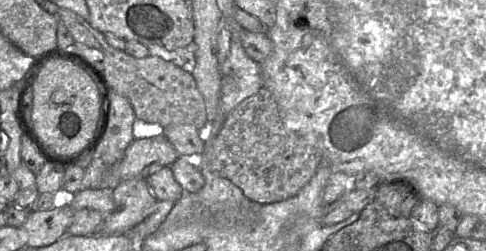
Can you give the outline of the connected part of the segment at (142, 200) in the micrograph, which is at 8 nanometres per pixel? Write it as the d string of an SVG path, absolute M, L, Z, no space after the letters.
M144 177L120 182L112 194L114 208L106 217L100 234L124 234L155 210L157 199Z

